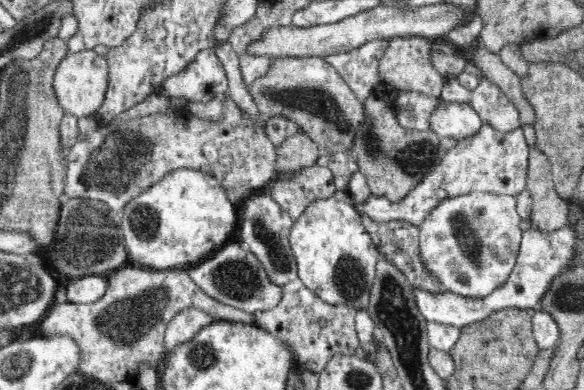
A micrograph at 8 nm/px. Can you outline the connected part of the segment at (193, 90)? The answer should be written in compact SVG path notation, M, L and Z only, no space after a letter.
M214 48L203 50L177 75L171 76L162 88L166 98L189 101L189 106L208 103L224 95L229 84L224 66L220 63Z

